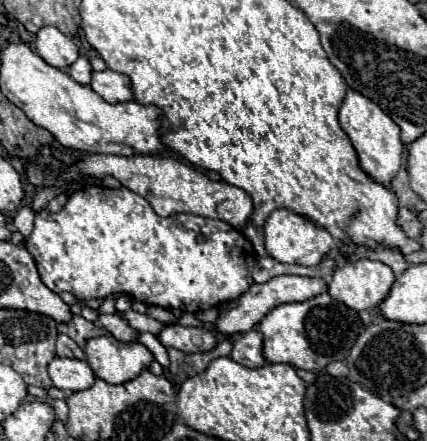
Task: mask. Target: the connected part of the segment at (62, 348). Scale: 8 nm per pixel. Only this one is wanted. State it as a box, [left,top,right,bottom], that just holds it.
[56,335,76,357]

